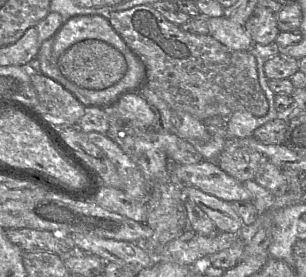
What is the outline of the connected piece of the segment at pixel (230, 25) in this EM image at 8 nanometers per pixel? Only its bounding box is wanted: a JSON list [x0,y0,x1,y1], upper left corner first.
[208,16,253,51]

